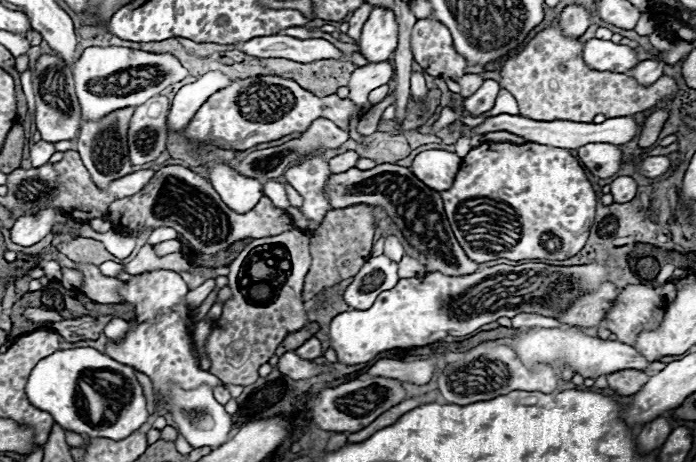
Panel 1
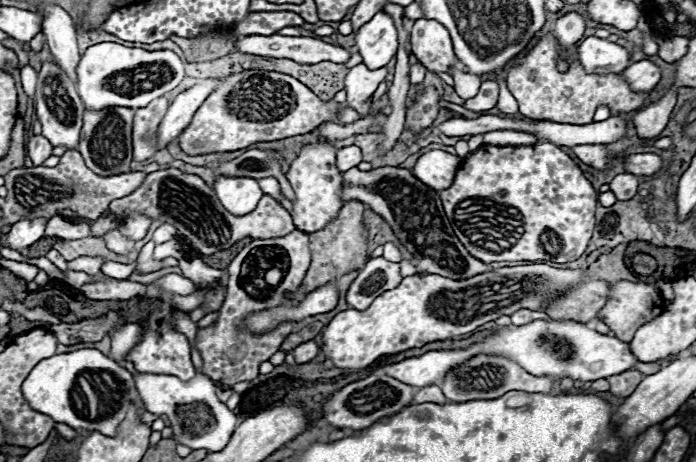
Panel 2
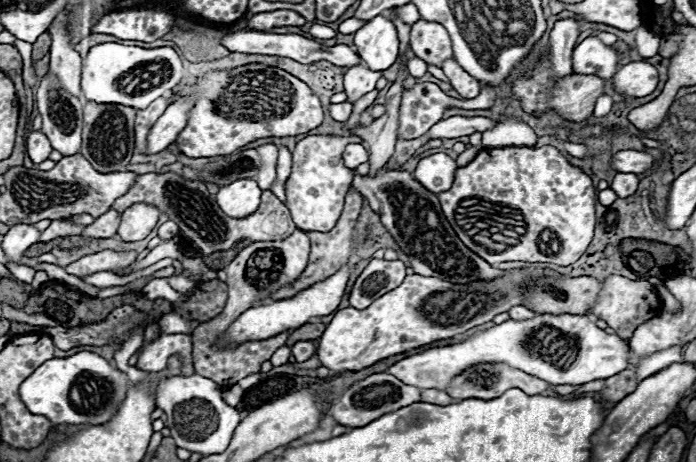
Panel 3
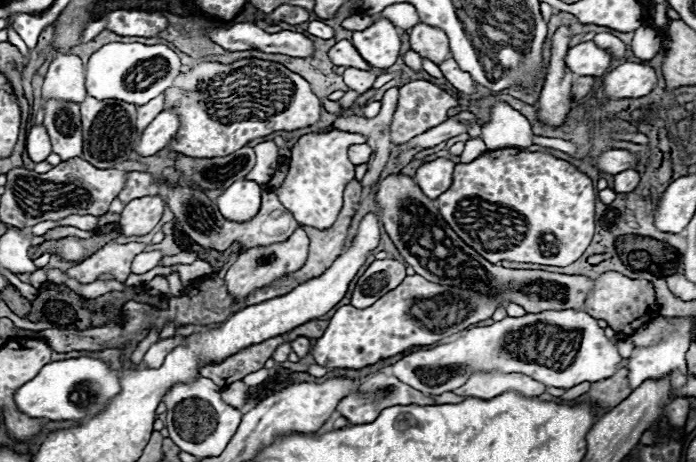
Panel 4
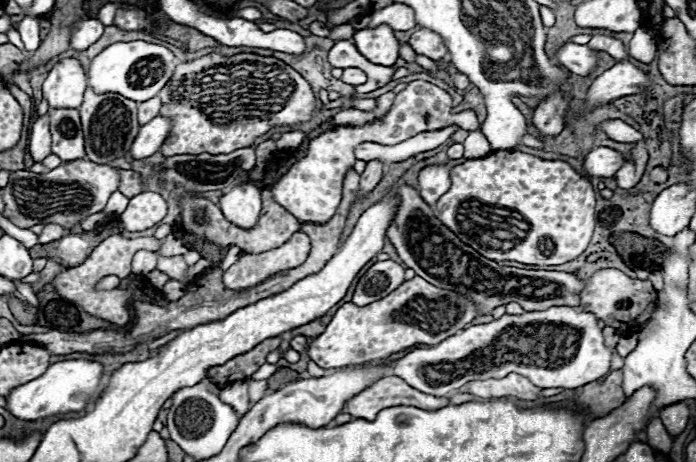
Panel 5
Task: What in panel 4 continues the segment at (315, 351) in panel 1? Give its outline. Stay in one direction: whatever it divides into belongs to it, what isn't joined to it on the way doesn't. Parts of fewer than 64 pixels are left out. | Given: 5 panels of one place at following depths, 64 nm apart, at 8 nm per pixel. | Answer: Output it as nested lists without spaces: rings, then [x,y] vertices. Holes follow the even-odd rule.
[[[296,338],[290,344],[292,344],[292,350],[298,354],[298,358],[304,358],[312,348],[312,340],[310,338]]]

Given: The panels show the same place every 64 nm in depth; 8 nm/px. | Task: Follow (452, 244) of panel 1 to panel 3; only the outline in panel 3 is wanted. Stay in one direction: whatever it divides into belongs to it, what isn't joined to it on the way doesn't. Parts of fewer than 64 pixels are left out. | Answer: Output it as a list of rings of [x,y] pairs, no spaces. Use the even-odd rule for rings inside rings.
[[[384,170],[376,176],[360,176],[354,172],[352,190],[356,190],[362,198],[366,198],[376,214],[380,214],[382,224],[394,236],[398,246],[408,254],[410,266],[420,276],[438,276],[442,280],[450,280],[454,284],[470,284],[470,280],[484,280],[502,276],[502,270],[492,268],[486,260],[470,252],[456,236],[448,220],[442,216],[442,208],[438,196],[426,190],[414,176],[406,170]],[[426,262],[426,264],[422,264]],[[432,268],[434,272],[426,272]]]

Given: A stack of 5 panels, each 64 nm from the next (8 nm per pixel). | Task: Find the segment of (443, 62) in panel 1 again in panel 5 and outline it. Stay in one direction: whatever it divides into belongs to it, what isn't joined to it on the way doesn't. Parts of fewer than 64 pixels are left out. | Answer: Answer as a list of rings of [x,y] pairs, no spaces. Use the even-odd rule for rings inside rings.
[[[418,28],[410,36],[408,44],[416,50],[416,54],[428,56],[432,60],[442,60],[448,54],[448,48],[446,48],[442,36],[436,34],[436,32],[432,32],[432,30],[428,30],[428,28]]]

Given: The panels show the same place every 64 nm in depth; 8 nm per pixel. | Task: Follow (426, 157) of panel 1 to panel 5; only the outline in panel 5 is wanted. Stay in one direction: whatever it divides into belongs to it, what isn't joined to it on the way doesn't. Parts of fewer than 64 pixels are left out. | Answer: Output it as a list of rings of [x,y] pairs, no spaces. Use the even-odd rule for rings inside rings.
[[[432,164],[420,170],[418,186],[420,194],[428,204],[436,204],[438,196],[448,192],[450,188],[450,168],[448,164]]]

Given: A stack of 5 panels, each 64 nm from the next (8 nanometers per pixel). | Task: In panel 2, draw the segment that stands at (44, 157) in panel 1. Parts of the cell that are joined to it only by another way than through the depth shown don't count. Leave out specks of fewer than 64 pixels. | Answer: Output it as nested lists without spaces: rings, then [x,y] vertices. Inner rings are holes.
[[[32,136],[32,138],[28,140],[28,156],[32,158],[34,166],[44,164],[44,160],[46,160],[48,156],[52,156],[52,148],[54,148],[54,146],[52,146],[44,136]]]

